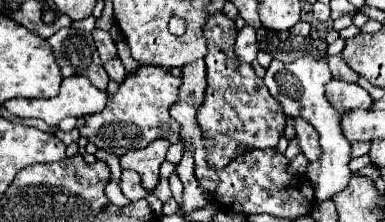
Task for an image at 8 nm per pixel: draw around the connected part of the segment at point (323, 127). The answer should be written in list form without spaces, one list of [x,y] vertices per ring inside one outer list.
[[[314,38],[308,40],[308,48],[302,58],[290,62],[290,64],[272,60],[272,64],[264,76],[264,84],[268,86],[270,94],[280,102],[284,114],[300,116],[300,118],[308,120],[320,134],[322,156],[320,156],[320,160],[310,164],[306,170],[306,176],[308,176],[310,184],[314,186],[314,196],[316,196],[318,204],[324,200],[330,200],[334,194],[342,192],[352,178],[352,170],[348,166],[350,140],[346,140],[346,136],[342,136],[342,130],[338,124],[338,112],[330,106],[330,102],[324,96],[324,86],[330,82],[330,78],[332,78],[332,70],[328,66],[328,54],[322,54],[318,50],[318,46],[314,44]]]

